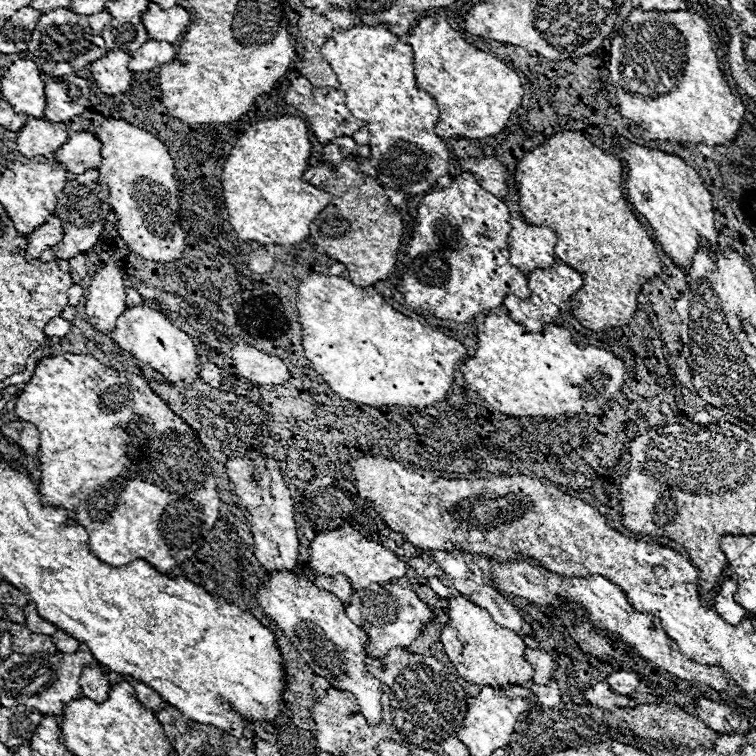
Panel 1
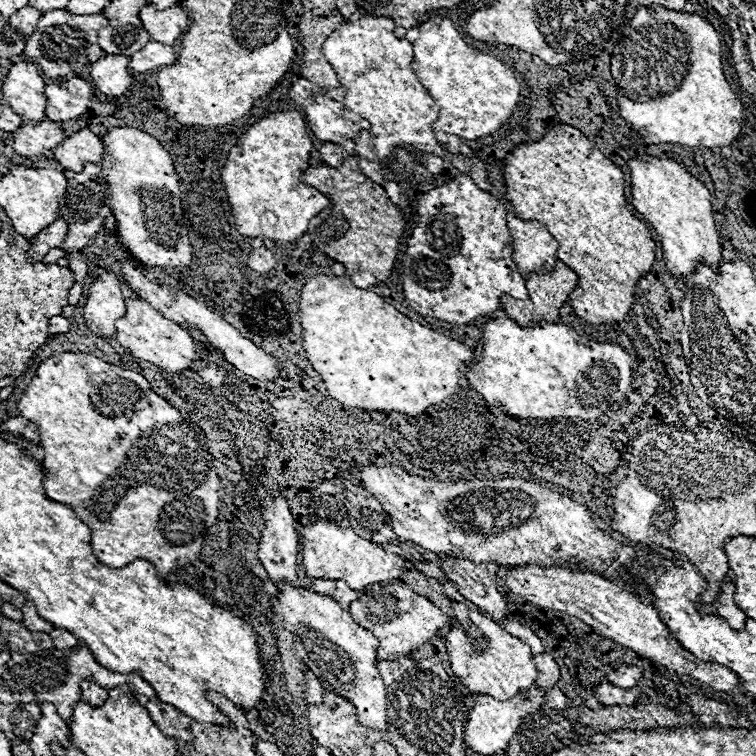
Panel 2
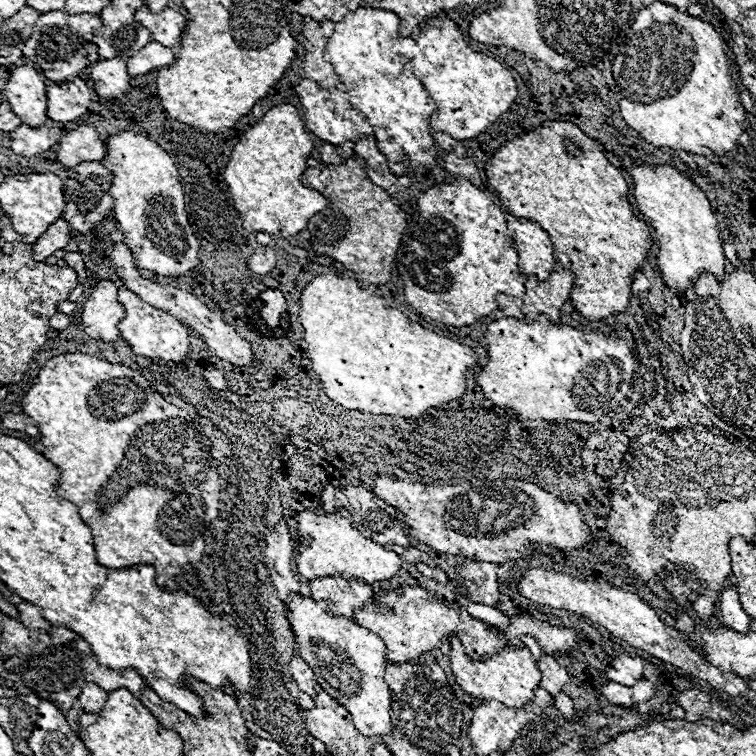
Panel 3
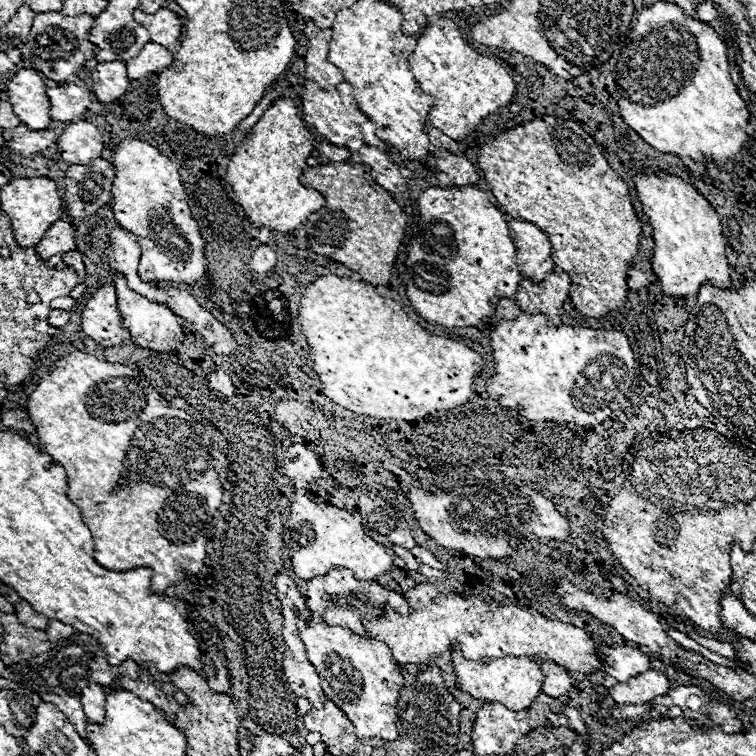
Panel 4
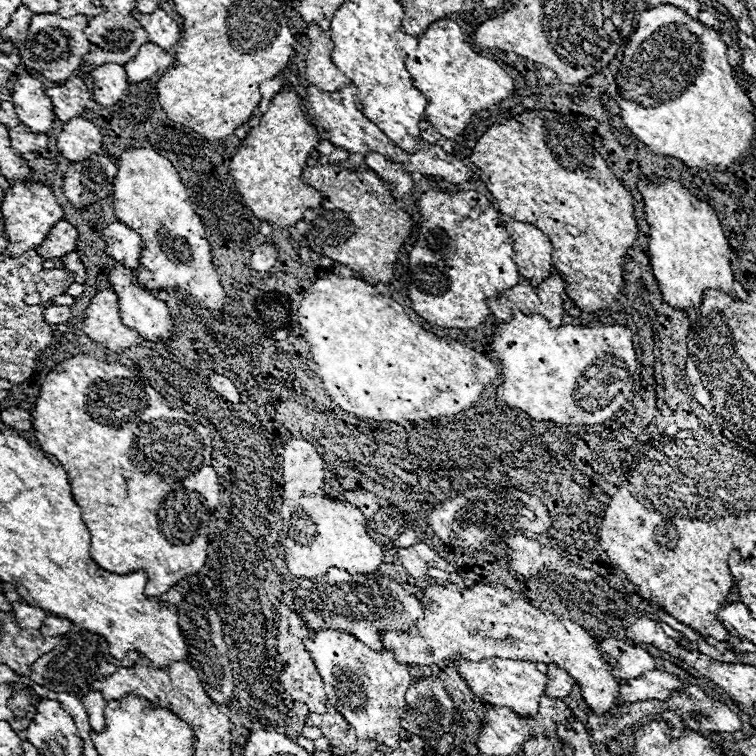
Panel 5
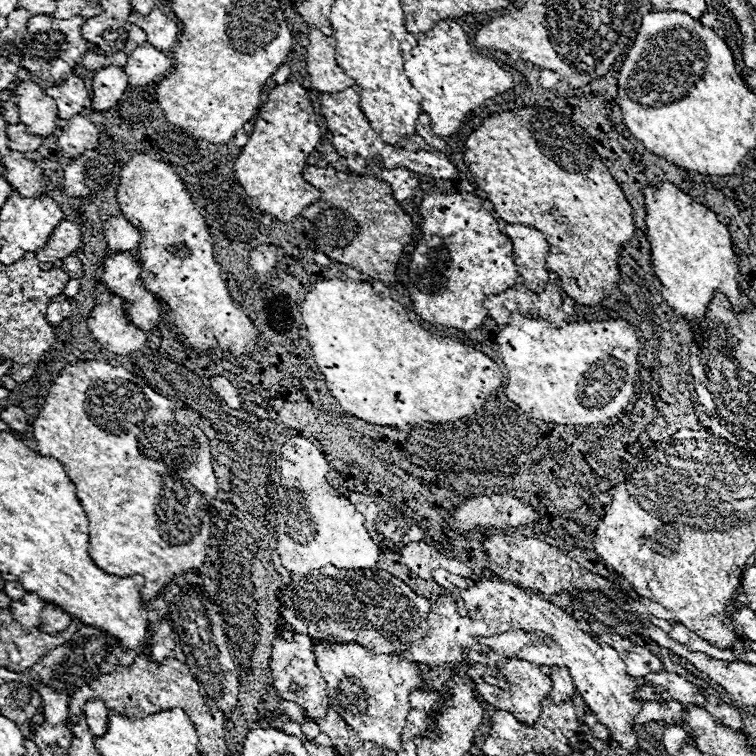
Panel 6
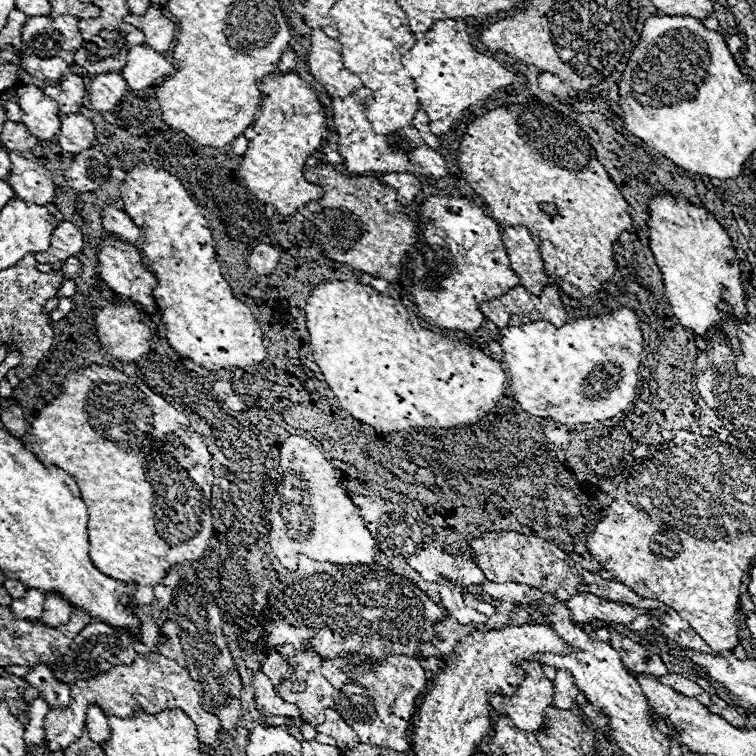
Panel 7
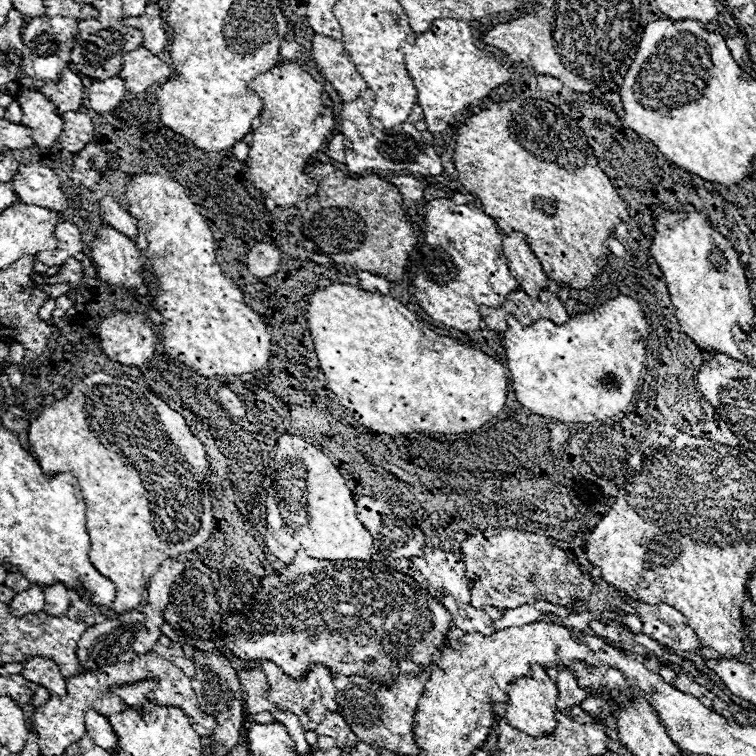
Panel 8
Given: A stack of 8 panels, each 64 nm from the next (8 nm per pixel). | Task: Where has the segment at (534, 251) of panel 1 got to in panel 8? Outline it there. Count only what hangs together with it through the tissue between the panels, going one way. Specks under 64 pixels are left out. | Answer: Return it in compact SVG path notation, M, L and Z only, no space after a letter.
M520 232L504 236L504 254L520 288L530 298L538 298L538 294L548 286L548 276L544 274L538 258L530 252L530 246L522 240Z

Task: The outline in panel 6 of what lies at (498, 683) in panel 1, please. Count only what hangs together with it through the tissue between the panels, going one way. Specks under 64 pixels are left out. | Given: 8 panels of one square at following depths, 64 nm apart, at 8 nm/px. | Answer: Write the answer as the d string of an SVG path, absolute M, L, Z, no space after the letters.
M512 658L512 660L504 660L502 664L502 674L504 674L504 678L514 686L514 690L512 692L506 692L506 690L502 690L502 688L498 688L498 686L490 686L490 684L486 684L486 682L482 682L482 680L478 680L478 666L472 666L470 668L470 676L474 678L474 682L476 682L476 690L482 694L482 698L488 702L488 704L492 704L496 710L508 710L518 722L522 722L524 726L534 726L534 722L540 718L540 714L542 714L542 700L546 700L548 698L548 694L550 694L550 690L552 690L552 680L550 680L550 676L546 676L546 674L542 674L542 670L540 670L540 666L538 664L532 664L532 662L526 662L526 660L516 660L516 658Z

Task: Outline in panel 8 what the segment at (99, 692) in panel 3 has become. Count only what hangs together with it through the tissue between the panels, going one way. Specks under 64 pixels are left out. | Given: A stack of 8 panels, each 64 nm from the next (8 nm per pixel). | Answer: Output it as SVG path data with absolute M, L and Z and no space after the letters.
M88 710L88 714L86 714L86 730L88 730L88 736L98 746L104 746L104 750L108 750L108 752L116 750L116 734L114 734L108 718L100 716L96 710Z

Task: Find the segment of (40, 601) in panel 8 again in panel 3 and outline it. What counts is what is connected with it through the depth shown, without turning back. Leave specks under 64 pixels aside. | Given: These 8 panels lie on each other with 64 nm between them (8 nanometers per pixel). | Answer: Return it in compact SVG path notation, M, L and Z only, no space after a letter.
M20 602L16 608L20 610L18 620L26 628L36 628L36 630L50 630L52 628L52 624L40 614L40 608L38 606L32 606L30 602Z

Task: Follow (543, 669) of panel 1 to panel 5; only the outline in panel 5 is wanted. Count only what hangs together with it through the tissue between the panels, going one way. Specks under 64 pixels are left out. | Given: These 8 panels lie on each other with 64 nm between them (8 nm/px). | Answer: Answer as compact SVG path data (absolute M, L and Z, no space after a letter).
M550 664L548 666L548 684L546 684L546 696L550 698L566 698L570 692L572 692L572 676L564 670L564 668L558 668L556 664Z

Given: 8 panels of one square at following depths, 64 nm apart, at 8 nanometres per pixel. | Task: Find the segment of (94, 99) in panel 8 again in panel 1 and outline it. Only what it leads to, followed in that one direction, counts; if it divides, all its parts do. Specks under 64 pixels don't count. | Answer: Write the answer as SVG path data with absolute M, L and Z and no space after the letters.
M118 50L118 52L108 52L104 58L94 60L90 64L92 78L104 94L110 94L110 96L122 94L124 88L130 86L132 72L126 66L128 60L130 60L130 54Z

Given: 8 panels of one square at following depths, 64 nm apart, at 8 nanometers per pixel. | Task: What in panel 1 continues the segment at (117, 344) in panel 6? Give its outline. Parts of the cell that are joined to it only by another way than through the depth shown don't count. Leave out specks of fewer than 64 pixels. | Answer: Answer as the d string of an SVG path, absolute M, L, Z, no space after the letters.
M104 264L96 270L88 286L86 316L94 330L110 334L116 318L126 310L124 276L116 264Z

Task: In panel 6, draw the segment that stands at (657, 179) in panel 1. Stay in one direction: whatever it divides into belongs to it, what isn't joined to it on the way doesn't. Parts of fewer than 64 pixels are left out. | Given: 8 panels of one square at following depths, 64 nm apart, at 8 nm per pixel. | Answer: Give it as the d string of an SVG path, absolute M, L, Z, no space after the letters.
M674 184L644 188L648 242L652 246L652 266L662 282L662 298L686 322L700 324L716 292L722 292L732 302L734 310L742 310L740 286L736 280L738 266L732 250L728 228L718 222L716 214L696 204L688 194Z

